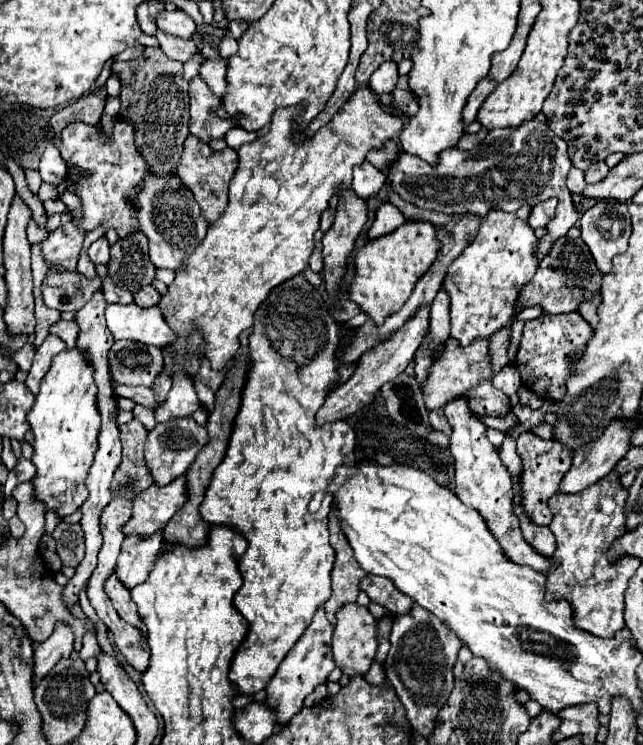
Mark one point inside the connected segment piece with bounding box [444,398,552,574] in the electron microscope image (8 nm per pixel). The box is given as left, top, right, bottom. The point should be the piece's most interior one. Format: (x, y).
(481, 480)

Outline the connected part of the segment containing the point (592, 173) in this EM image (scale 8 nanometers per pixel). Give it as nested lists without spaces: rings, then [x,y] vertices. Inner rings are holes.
[[[598,162],[598,164],[592,164],[588,170],[586,170],[586,182],[588,184],[594,184],[594,182],[600,182],[602,178],[606,178],[610,172],[610,168],[606,166],[606,162]]]

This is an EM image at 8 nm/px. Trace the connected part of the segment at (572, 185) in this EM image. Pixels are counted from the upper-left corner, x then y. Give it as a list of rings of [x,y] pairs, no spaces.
[[[572,168],[566,176],[566,184],[570,188],[570,192],[582,192],[584,190],[584,172],[578,170],[578,168]]]

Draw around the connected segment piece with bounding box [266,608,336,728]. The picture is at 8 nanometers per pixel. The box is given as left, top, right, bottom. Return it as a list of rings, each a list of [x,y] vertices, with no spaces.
[[[320,608],[314,614],[314,620],[310,624],[310,628],[302,634],[302,640],[298,640],[298,644],[286,654],[286,658],[282,660],[278,672],[274,674],[274,678],[270,680],[270,684],[266,686],[266,704],[268,708],[276,714],[276,724],[282,728],[286,726],[294,714],[298,714],[304,706],[304,698],[318,686],[326,682],[326,676],[336,668],[334,660],[332,660],[332,650],[330,650],[330,642],[332,642],[332,626],[326,620],[324,608]]]

